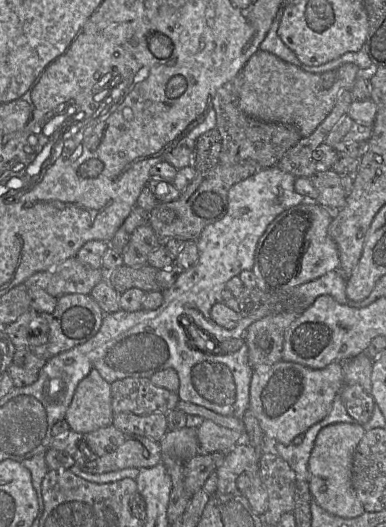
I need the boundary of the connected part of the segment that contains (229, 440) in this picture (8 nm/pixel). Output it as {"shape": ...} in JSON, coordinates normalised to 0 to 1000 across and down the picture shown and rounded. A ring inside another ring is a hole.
{"shape":[[[528,795],[510,810],[510,831],[521,860],[585,860],[632,835],[632,824]]]}

